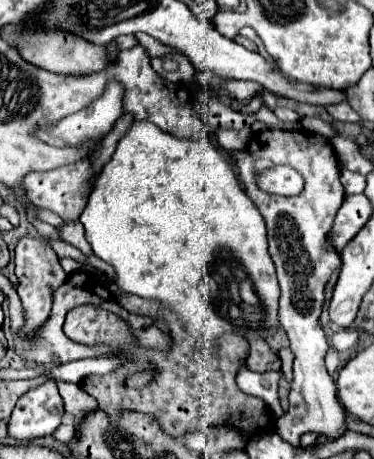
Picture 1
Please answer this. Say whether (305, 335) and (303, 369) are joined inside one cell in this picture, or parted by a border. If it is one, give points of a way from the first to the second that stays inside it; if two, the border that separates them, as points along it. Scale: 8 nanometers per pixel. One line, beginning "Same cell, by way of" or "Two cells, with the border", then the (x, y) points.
Same cell, by way of (310, 352)

